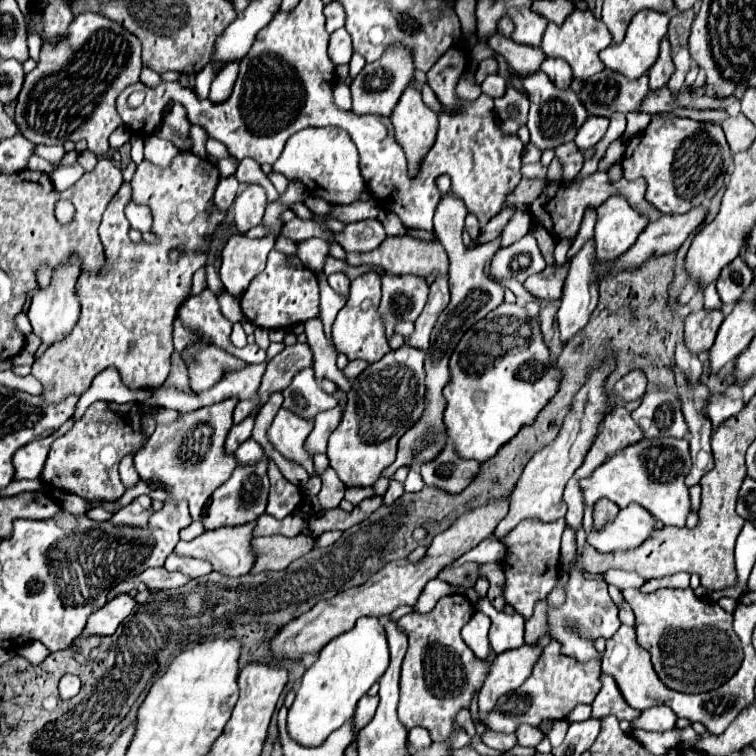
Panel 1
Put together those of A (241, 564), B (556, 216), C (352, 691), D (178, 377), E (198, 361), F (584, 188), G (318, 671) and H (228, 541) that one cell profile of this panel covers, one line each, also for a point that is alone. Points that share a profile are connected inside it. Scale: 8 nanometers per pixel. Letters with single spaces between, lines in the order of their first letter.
A H
B F
C G
D
E

